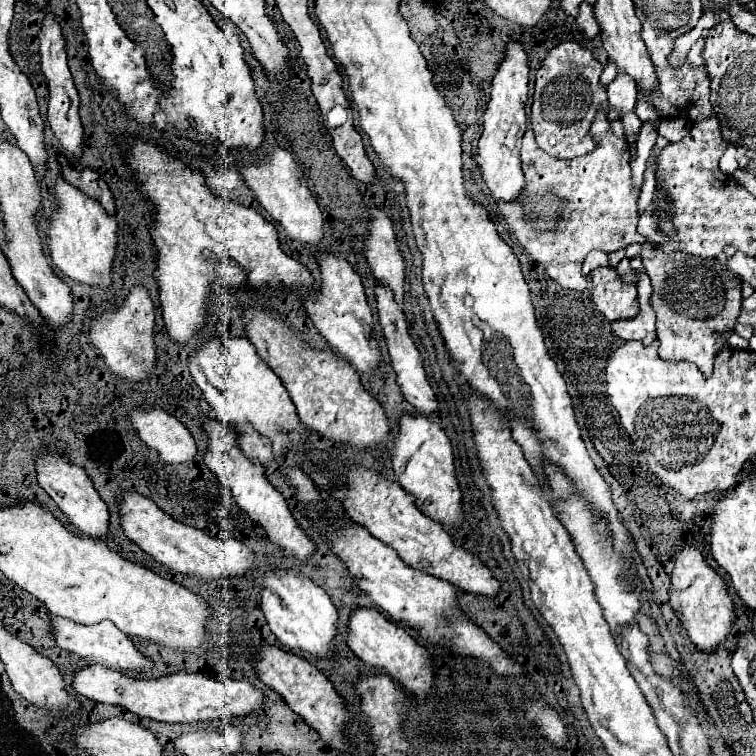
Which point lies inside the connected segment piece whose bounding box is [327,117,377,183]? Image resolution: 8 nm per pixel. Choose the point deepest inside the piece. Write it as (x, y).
(347, 142)

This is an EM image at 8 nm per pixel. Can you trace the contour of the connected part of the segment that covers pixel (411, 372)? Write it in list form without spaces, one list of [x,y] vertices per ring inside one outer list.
[[[375,281],[375,309],[377,309],[377,317],[379,317],[379,323],[381,323],[381,329],[383,329],[383,335],[385,335],[385,341],[387,341],[387,349],[389,349],[389,357],[391,357],[391,367],[397,375],[397,383],[401,387],[401,393],[403,397],[423,415],[431,413],[437,409],[437,399],[435,399],[435,393],[427,381],[427,375],[425,375],[425,369],[423,369],[423,361],[421,361],[421,355],[415,347],[415,343],[411,341],[409,333],[407,333],[407,323],[405,323],[405,315],[399,307],[399,303],[395,301],[393,297],[393,291],[389,287],[385,287],[383,283]]]

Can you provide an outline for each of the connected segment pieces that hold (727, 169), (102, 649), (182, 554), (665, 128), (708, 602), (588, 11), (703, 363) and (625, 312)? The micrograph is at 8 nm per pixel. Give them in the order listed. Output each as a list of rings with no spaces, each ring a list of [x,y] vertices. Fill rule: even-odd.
[[[732,144],[727,147],[725,153],[720,158],[719,168],[727,175],[731,175],[738,168],[737,148]]]
[[[49,615],[49,621],[51,621],[51,639],[61,649],[65,649],[69,653],[75,653],[79,657],[85,657],[85,653],[103,653],[103,663],[101,665],[105,665],[109,669],[115,669],[115,671],[139,673],[139,671],[147,671],[147,669],[153,667],[153,663],[149,659],[145,659],[135,649],[131,639],[125,633],[121,633],[111,621],[101,621],[97,625],[81,625],[81,623],[75,623],[71,619],[63,619],[63,617],[57,617],[57,615]]]
[[[125,491],[119,499],[117,513],[119,513],[119,525],[121,525],[123,533],[135,545],[139,545],[145,553],[149,553],[157,563],[161,563],[173,571],[197,575],[197,577],[211,581],[221,575],[241,575],[247,569],[251,569],[255,563],[255,555],[241,541],[237,541],[233,537],[213,539],[199,529],[193,529],[185,523],[175,521],[165,511],[161,511],[153,501],[149,501],[147,497],[143,497],[139,493]]]
[[[663,119],[659,123],[659,135],[669,139],[671,143],[675,141],[681,141],[691,129],[691,121],[687,119]]]
[[[685,547],[679,555],[675,555],[669,603],[677,611],[683,627],[687,629],[691,643],[699,651],[713,653],[731,633],[735,613],[733,613],[733,601],[727,591],[727,583],[715,569],[707,565],[701,551],[695,547]]]
[[[581,5],[579,17],[577,17],[577,25],[585,33],[585,37],[589,37],[589,39],[593,39],[595,35],[599,35],[599,25],[595,21],[593,7],[589,7],[589,5]]]
[[[651,243],[643,245],[643,265],[651,279],[651,307],[657,315],[659,357],[669,363],[691,361],[701,373],[713,373],[713,361],[729,345],[735,321],[741,313],[741,281],[719,261],[707,259],[707,265],[693,261],[683,253],[665,253]]]
[[[613,267],[593,269],[589,277],[593,281],[593,303],[607,321],[633,319],[639,313],[637,287],[623,283]]]

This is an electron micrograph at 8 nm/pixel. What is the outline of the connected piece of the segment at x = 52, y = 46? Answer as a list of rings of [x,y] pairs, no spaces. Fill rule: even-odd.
[[[51,13],[45,15],[41,33],[39,33],[39,43],[41,43],[41,71],[45,75],[45,83],[47,83],[47,91],[49,91],[49,111],[47,111],[47,119],[49,125],[53,129],[53,133],[59,137],[63,149],[67,153],[71,153],[73,157],[81,155],[83,149],[83,127],[81,127],[81,119],[79,119],[79,95],[77,89],[73,85],[73,77],[69,73],[69,65],[67,65],[67,53],[65,53],[65,39],[61,35],[61,27],[59,23],[53,19]]]

